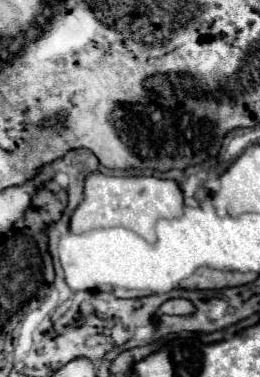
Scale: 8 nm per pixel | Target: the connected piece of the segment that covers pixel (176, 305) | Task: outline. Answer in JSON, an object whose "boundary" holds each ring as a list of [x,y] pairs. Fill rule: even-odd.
{"boundary":[[[169,299],[161,305],[161,311],[167,315],[191,315],[195,311],[195,307],[187,299]]]}

